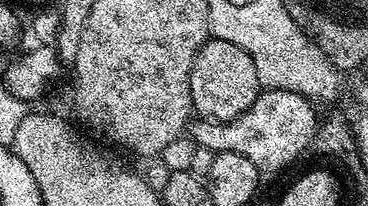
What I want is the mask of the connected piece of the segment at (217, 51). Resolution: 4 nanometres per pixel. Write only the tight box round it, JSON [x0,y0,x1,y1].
[191,38,262,122]

